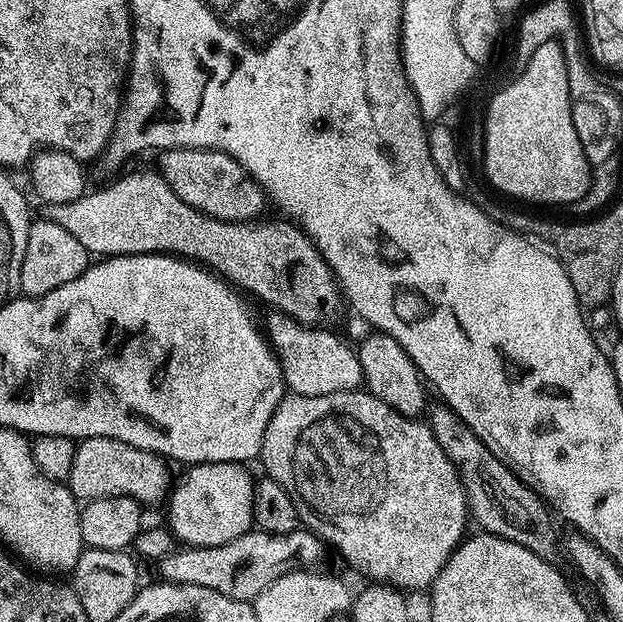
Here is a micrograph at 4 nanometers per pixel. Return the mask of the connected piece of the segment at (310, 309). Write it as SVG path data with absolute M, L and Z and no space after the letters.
M153 169L152 171L140 170L134 174L124 174L117 182L112 182L109 186L102 187L101 190L89 189L78 200L67 202L64 205L48 206L46 214L52 221L62 224L62 228L66 228L66 232L70 232L74 236L74 240L78 240L78 244L82 244L82 248L88 250L89 255L117 258L120 254L170 254L179 256L185 260L195 260L197 263L211 268L215 273L219 274L221 278L231 283L233 287L239 288L244 292L249 290L254 297L261 298L266 305L272 306L268 308L285 314L286 317L292 318L295 322L300 322L303 326L311 328L323 327L335 316L336 309L339 308L340 302L342 306L342 291L340 287L336 285L336 277L332 275L331 268L326 264L326 260L320 255L318 248L312 243L311 238L309 238L299 226L288 220L283 220L284 222L268 222L265 226L256 226L260 224L253 224L252 222L227 222L226 220L211 218L208 214L204 214L200 210L190 208L190 204L183 202L170 188L170 184L166 184L163 176Z

